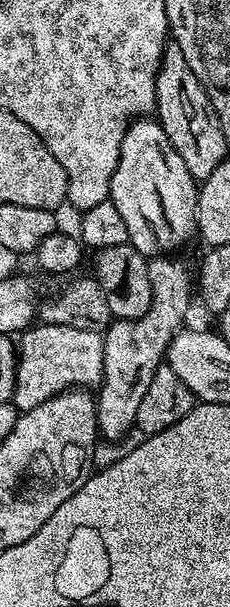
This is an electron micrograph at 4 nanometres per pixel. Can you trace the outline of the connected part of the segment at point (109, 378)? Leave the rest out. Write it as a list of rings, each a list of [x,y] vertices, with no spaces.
[[[152,257],[148,259],[148,276],[150,277],[150,293],[152,300],[150,301],[150,309],[146,309],[146,313],[137,319],[118,319],[108,325],[108,330],[103,332],[104,337],[104,375],[101,377],[98,384],[98,392],[95,396],[96,400],[96,425],[99,434],[108,441],[120,441],[125,438],[124,434],[129,430],[130,432],[135,428],[136,418],[138,417],[138,405],[142,405],[142,397],[146,397],[146,389],[150,389],[150,381],[154,377],[154,373],[165,362],[168,354],[168,346],[175,338],[178,331],[185,326],[184,318],[188,315],[188,306],[194,303],[194,275],[193,272],[188,272],[188,267],[182,260],[176,259],[180,257]]]

